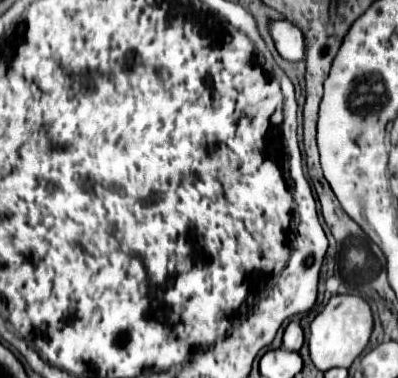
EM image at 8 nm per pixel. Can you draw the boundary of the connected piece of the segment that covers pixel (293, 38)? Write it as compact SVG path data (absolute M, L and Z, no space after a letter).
M272 21L270 33L282 59L290 63L306 61L306 41L304 41L302 31L296 25L292 25L290 21Z

